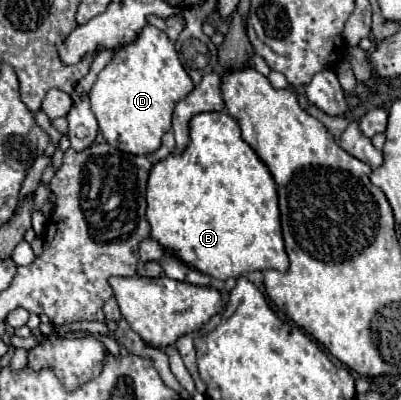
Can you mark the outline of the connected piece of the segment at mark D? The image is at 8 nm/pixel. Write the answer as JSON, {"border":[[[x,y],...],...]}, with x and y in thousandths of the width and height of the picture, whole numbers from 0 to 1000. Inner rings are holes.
{"border":[[[364,63],[344,93],[304,113],[249,178],[224,228],[224,258],[249,328],[279,368],[329,388],[374,388],[399,368],[404,338],[429,323],[429,278],[439,258],[479,223],[484,208],[459,178],[434,108],[409,78]]]}

